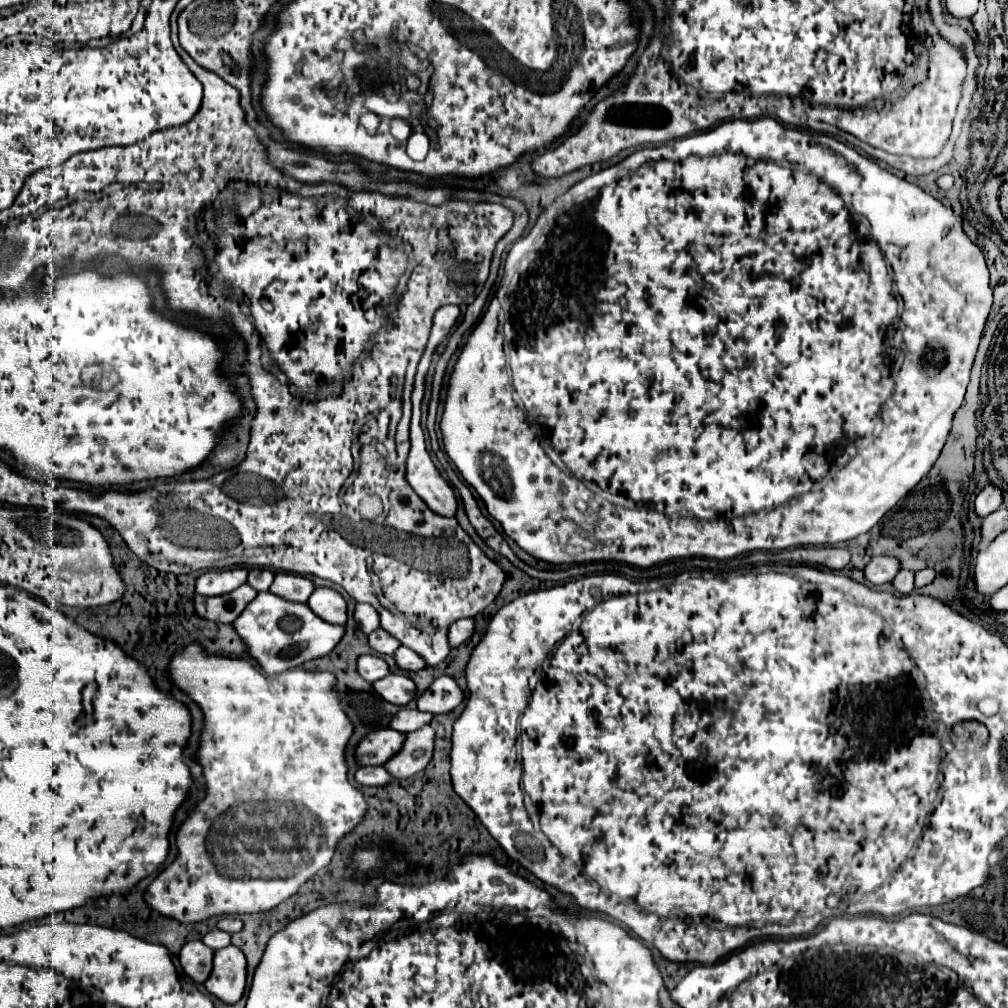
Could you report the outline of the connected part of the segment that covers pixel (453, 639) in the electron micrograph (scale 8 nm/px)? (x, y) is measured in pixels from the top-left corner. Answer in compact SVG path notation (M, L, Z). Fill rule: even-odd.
M466 618L466 620L458 620L458 622L454 622L452 628L450 628L450 634L448 634L452 648L456 648L456 646L460 646L462 642L470 640L472 634L474 634L474 620L472 620L472 618Z

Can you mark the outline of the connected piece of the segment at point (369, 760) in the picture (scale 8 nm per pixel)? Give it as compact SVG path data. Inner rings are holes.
M392 728L372 730L362 738L356 748L356 760L360 766L382 766L386 764L396 752L400 752L406 734L396 732Z

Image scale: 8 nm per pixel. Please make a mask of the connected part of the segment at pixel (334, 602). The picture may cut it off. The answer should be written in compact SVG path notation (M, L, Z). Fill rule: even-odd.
M316 588L308 606L330 624L346 624L346 600L332 588Z

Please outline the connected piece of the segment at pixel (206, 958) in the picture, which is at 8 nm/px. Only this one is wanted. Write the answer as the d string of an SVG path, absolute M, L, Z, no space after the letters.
M194 940L188 942L182 952L180 952L180 964L182 970L198 984L206 982L206 978L212 972L212 958L214 958L214 950L208 948L202 940Z

